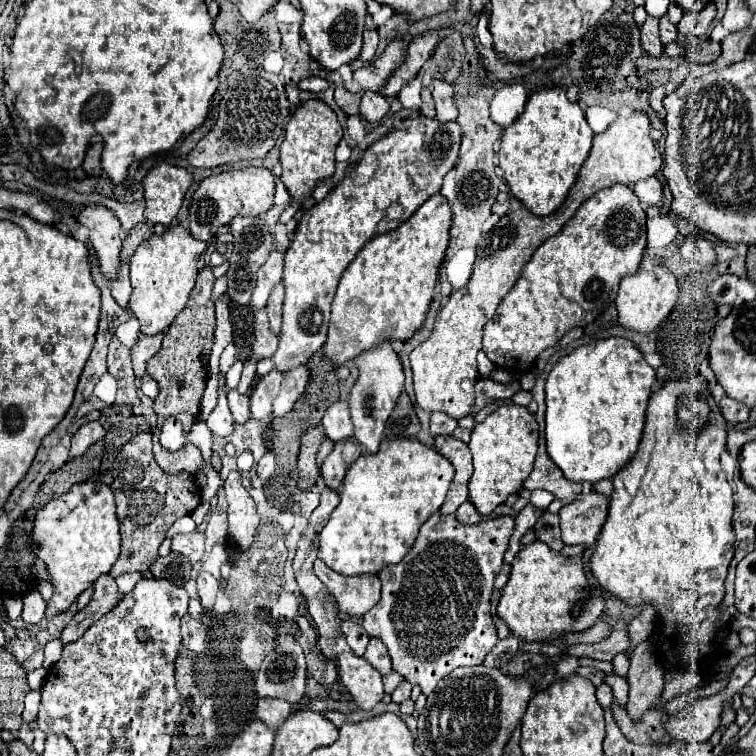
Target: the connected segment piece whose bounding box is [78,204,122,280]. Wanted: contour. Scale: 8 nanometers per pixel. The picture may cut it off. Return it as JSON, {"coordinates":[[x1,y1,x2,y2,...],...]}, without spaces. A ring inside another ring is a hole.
{"coordinates":[[96,204,82,208,78,214,78,222,90,230,88,238,96,250,102,272,108,276,108,280,114,280,120,264,120,246,122,246,118,218,106,206]]}

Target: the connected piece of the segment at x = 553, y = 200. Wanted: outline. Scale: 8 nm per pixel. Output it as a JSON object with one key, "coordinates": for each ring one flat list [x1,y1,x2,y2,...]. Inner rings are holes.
{"coordinates":[[552,88,552,90,540,90,532,94,526,102,524,114,510,128,502,132,500,168,504,172,504,180,510,186,510,194,518,198,536,216,552,214,558,206,562,206,562,202,568,196,568,190,576,182,578,170,592,148,592,138,594,138,594,132,586,122,584,110,576,102,570,102,566,98,566,90]]}

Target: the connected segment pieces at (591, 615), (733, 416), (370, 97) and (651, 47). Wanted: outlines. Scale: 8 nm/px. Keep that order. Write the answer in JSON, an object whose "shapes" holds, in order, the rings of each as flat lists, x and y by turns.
{"shapes":[[[540,540,524,546,516,554,510,578,508,578,506,586,502,588,500,604,496,608,496,616,500,620,504,620,504,624,510,628,510,632,516,638,526,640,526,642,548,642,554,636,562,636,562,632,574,634,574,632,588,630,590,626,594,626,602,618,602,612,604,612,602,588,588,584,588,578,584,574,582,558,580,556,566,558,560,552,554,552,554,550,546,548,546,544,542,544]],[[724,396,722,400,720,400,720,410,722,410,722,416,726,418,726,420,732,420,732,422,744,422,746,418,748,418,748,408,746,408,746,404,738,404,738,400,730,400,728,396]],[[366,92,362,96,362,102,360,102,360,116,368,122,378,122,382,120,390,110,390,104,384,96,380,96,378,92]],[[648,16,646,22,640,26,640,44,648,52,648,56,662,56,664,44,660,42,658,34,658,18]]]}

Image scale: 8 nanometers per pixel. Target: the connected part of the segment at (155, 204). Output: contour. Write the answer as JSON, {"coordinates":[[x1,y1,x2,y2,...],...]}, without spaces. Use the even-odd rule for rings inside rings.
{"coordinates":[[168,162,156,164,144,176,144,218,150,224,168,226,180,210,182,198,192,184,192,174]]}

